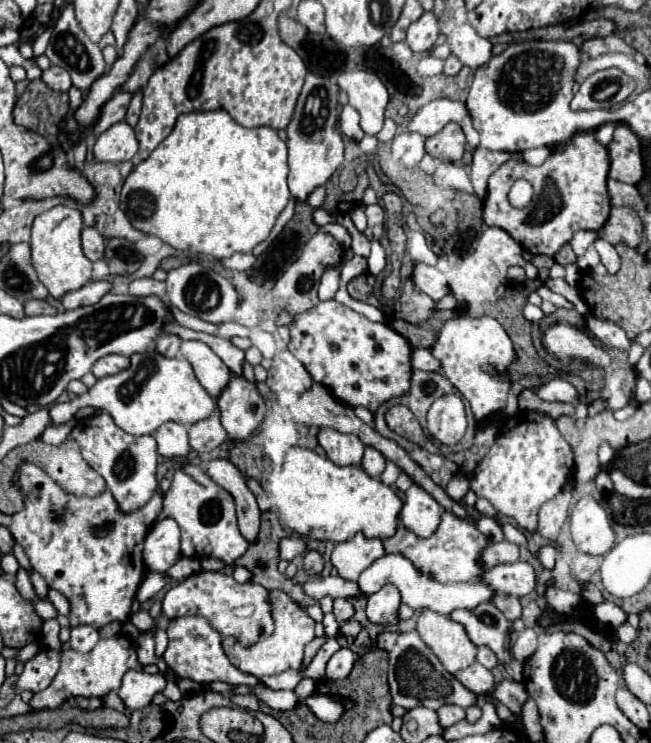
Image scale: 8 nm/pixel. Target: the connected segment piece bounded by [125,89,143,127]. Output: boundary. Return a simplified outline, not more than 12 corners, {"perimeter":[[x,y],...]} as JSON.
{"perimeter":[[135,91],[127,109],[127,123],[135,127],[141,113],[141,95]]}

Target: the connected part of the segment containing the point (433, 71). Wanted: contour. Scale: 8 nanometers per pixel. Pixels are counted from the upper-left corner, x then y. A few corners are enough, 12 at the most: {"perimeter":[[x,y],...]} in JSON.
{"perimeter":[[423,55],[417,65],[421,75],[443,73],[443,61],[433,55]]}

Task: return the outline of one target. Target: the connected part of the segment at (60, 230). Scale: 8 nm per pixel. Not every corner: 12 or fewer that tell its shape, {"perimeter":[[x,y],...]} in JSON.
{"perimeter":[[81,213],[37,215],[33,267],[53,299],[91,281]]}

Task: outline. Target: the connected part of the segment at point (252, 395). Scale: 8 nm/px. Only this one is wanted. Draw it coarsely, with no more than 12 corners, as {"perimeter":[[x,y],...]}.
{"perimeter":[[237,375],[215,403],[233,441],[265,415],[255,383]]}

